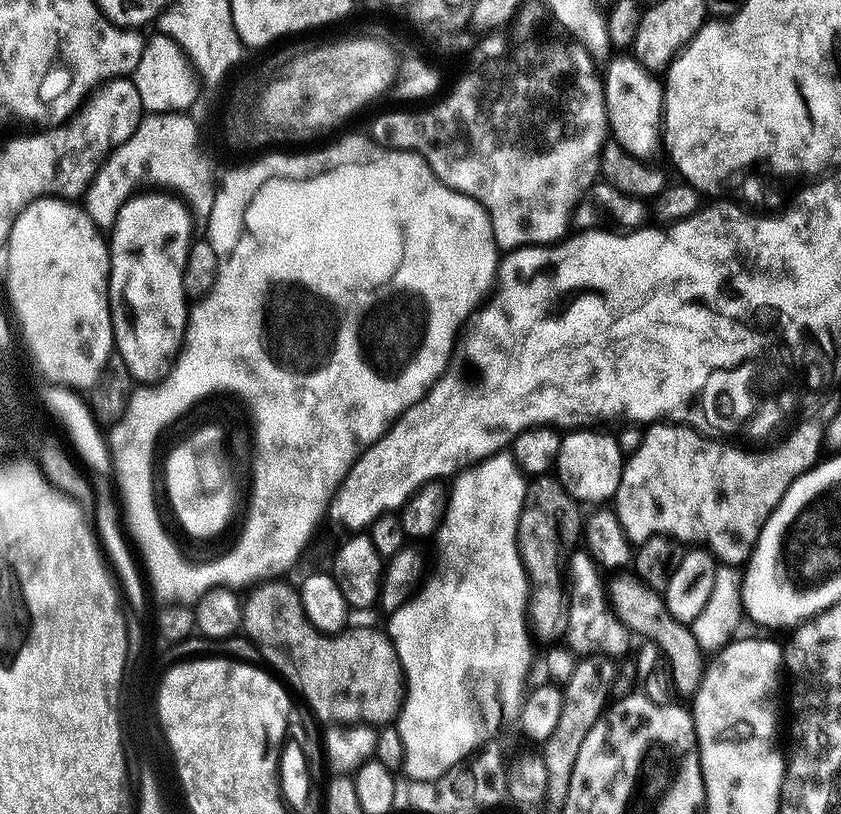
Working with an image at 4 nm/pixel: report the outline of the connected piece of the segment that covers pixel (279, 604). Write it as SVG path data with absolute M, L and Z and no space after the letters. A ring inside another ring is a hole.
M273 578L247 589L242 600L242 632L250 639L268 646L280 643L288 651L288 660L292 663L292 672L296 675L296 684L308 703L308 708L325 725L334 724L370 724L384 726L395 721L402 703L402 685L404 673L396 658L392 641L383 631L376 628L349 627L342 632L319 632L308 621L302 610L300 593L295 587L283 584L283 579Z

